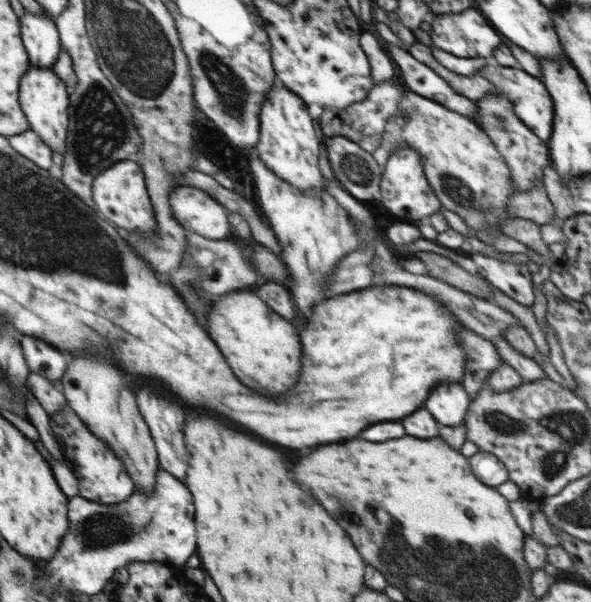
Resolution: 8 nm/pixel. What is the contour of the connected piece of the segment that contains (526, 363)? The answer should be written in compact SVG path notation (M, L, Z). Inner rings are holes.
M496 337L492 341L503 362L515 368L524 382L534 382L547 377L542 367L532 357L520 354L517 350L514 350L505 337Z

